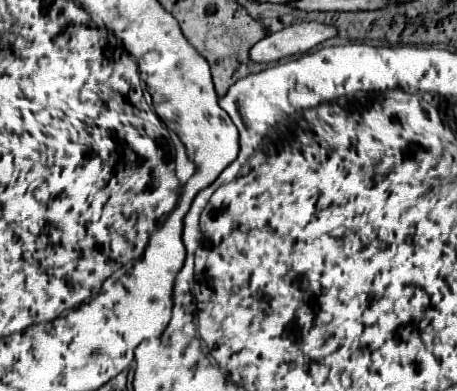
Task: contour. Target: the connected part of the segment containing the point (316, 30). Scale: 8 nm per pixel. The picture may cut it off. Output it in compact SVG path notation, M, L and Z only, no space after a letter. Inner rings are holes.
M316 21L290 25L278 33L268 33L262 41L258 41L250 51L250 57L252 57L252 61L258 61L258 63L278 61L278 59L284 59L290 55L306 53L312 47L316 47L322 41L332 39L336 35L338 35L336 27L316 23Z

